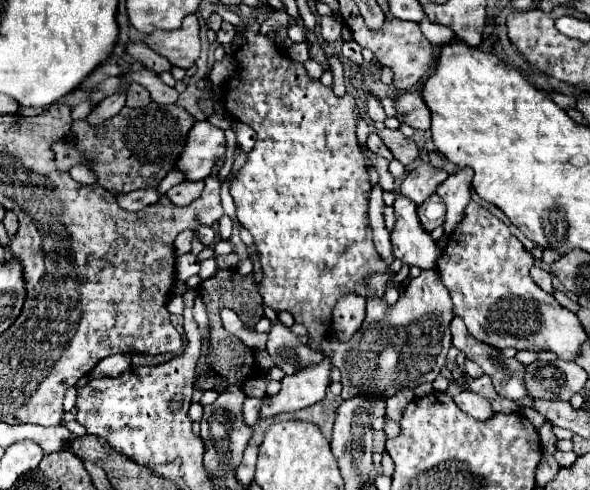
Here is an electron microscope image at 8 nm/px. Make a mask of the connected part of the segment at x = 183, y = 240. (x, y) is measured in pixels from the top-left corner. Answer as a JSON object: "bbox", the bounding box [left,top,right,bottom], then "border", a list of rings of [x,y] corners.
{"bbox":[174,231,194,255],"border":[[[182,231],[176,241],[174,241],[174,249],[178,255],[184,255],[184,253],[190,253],[192,251],[192,239],[194,239],[194,233],[192,231]]]}

